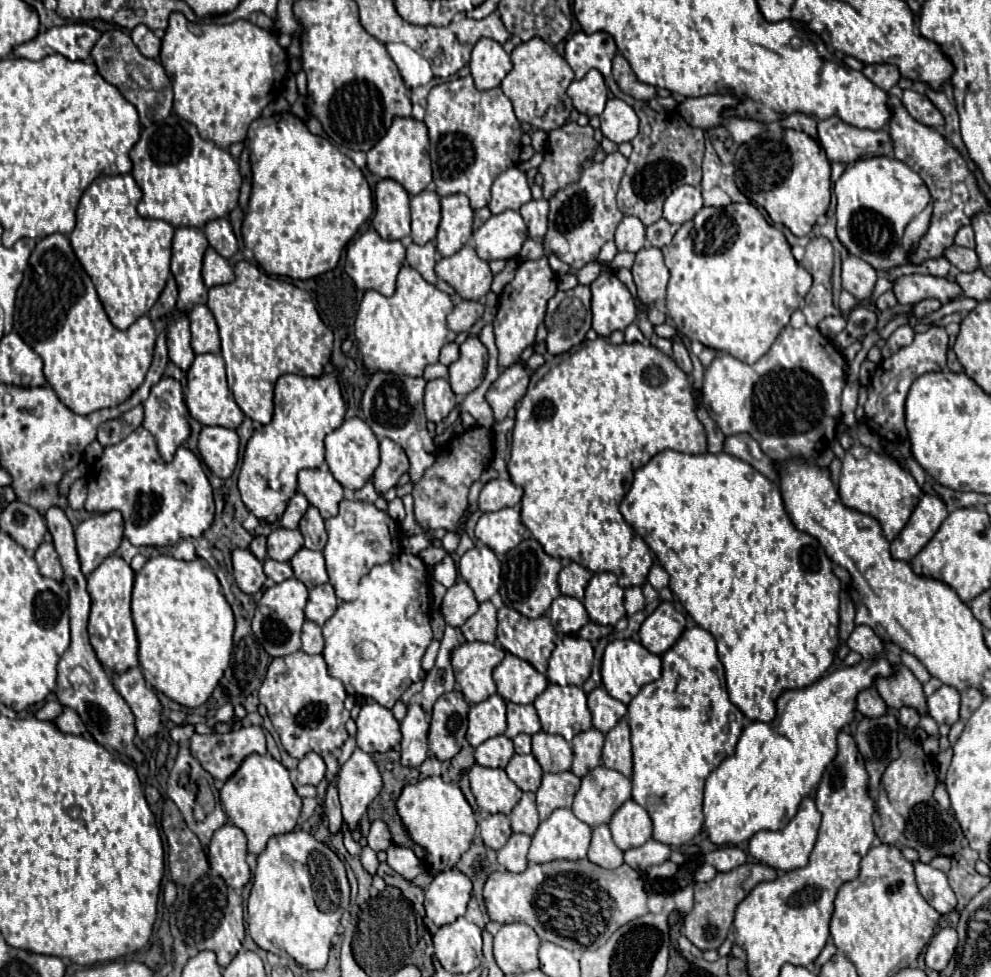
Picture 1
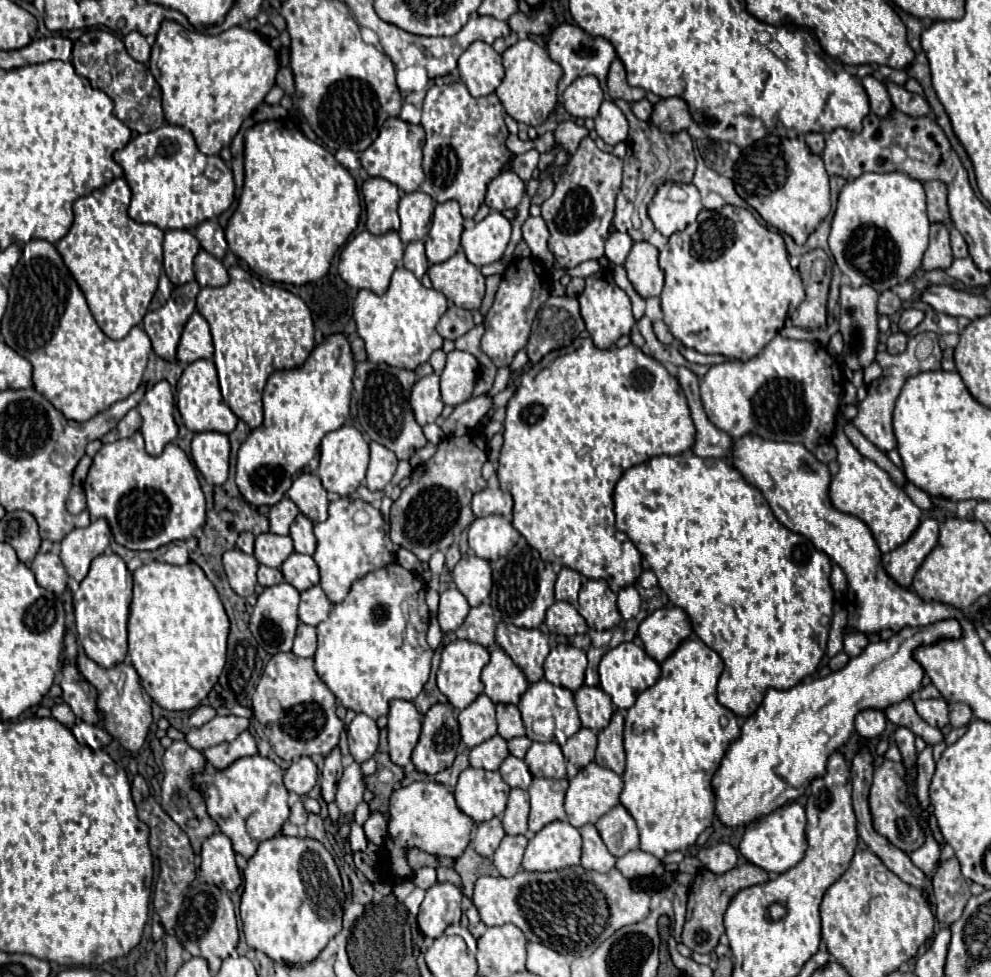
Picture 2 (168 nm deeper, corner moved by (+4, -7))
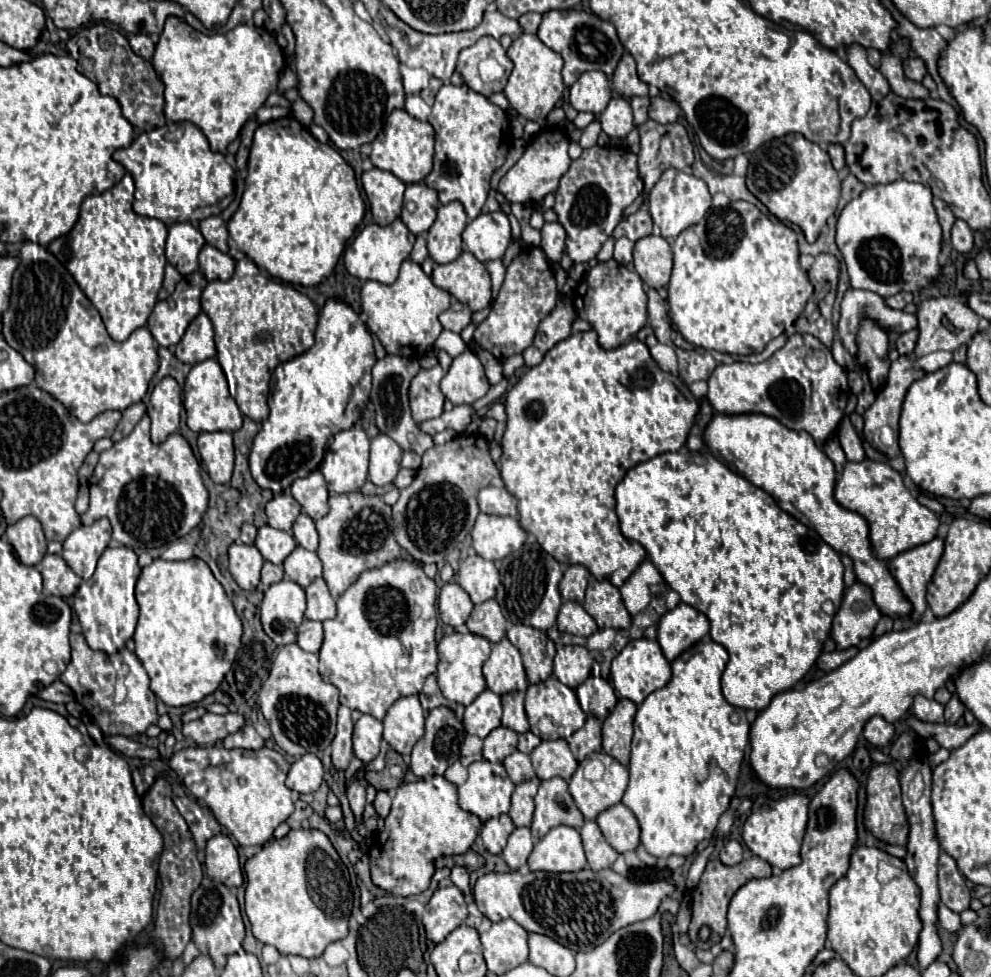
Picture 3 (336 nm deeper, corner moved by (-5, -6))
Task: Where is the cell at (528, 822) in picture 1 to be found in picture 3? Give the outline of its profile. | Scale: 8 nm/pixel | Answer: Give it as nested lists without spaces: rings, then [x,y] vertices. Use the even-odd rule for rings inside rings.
[[[524,781],[516,785],[512,793],[512,807],[508,811],[516,827],[530,827],[532,815],[534,815],[536,791],[538,791],[538,785],[534,781]]]

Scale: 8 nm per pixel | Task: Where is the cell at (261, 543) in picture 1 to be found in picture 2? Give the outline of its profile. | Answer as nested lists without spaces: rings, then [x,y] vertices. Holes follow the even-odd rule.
[[[241,532],[237,538],[237,548],[243,550],[245,554],[253,554],[253,542],[255,542],[255,536],[251,532]]]

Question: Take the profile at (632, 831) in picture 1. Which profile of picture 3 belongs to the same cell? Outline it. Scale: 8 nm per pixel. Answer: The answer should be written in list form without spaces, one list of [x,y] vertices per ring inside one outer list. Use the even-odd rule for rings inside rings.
[[[618,803],[618,805],[602,811],[596,817],[596,823],[598,823],[600,831],[604,833],[606,841],[618,853],[634,851],[640,845],[640,825],[638,825],[638,819],[634,817],[634,813],[626,805]]]

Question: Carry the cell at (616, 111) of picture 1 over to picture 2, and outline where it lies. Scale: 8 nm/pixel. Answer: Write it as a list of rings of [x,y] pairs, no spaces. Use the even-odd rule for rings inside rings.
[[[605,100],[599,108],[599,114],[595,116],[595,130],[599,138],[611,146],[625,142],[627,138],[627,118],[617,108],[615,102]]]

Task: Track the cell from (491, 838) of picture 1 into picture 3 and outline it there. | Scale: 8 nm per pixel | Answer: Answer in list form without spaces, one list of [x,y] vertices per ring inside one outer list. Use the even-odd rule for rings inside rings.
[[[500,815],[500,817],[486,821],[482,825],[482,831],[480,831],[480,837],[482,837],[486,851],[490,851],[494,855],[502,853],[502,849],[506,847],[506,841],[508,841],[512,831],[514,831],[514,823],[508,815]]]

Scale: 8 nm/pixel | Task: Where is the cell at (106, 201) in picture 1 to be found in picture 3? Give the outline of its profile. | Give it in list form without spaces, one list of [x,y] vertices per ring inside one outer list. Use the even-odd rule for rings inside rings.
[[[126,173],[112,189],[86,197],[74,229],[48,245],[50,253],[66,265],[80,289],[98,309],[114,341],[126,341],[134,329],[146,325],[158,301],[166,265],[166,225],[158,219],[136,215],[132,201],[134,181],[132,175]]]

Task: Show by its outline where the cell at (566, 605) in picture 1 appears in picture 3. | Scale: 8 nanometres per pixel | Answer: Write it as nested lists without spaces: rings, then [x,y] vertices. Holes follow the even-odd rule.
[[[566,601],[562,607],[560,607],[560,613],[558,613],[558,621],[556,621],[558,629],[564,631],[564,633],[572,633],[572,635],[592,635],[594,631],[598,631],[598,625],[596,621],[584,611],[584,607],[580,603],[574,603],[574,601]]]

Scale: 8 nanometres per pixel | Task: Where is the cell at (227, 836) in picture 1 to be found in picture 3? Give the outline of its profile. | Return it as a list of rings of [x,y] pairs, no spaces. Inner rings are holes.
[[[224,833],[212,837],[205,848],[204,871],[210,879],[220,881],[226,887],[240,887],[244,877],[238,861],[238,851],[232,839]]]

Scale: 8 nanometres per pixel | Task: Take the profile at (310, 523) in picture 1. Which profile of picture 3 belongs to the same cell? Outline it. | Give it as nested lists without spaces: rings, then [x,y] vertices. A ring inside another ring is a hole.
[[[300,513],[298,519],[294,521],[292,535],[294,535],[294,539],[298,541],[300,547],[304,547],[308,551],[316,551],[318,549],[318,531],[316,531],[314,521],[306,513]]]

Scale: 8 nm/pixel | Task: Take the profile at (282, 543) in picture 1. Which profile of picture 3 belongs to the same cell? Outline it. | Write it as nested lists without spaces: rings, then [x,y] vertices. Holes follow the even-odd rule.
[[[264,525],[258,529],[256,547],[262,553],[262,557],[274,565],[282,565],[284,559],[296,549],[294,535],[274,529],[270,525]]]

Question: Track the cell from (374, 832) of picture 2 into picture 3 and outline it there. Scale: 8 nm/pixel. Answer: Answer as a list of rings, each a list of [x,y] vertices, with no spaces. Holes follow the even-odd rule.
[[[378,791],[376,801],[374,801],[374,809],[376,809],[378,817],[386,819],[388,813],[390,813],[390,793],[386,793],[386,791]]]

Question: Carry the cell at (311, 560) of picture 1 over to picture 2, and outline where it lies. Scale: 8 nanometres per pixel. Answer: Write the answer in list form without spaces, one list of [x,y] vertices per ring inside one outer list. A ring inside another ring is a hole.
[[[293,552],[281,566],[285,582],[295,586],[299,592],[319,584],[319,568],[315,560],[307,554],[297,554]]]

